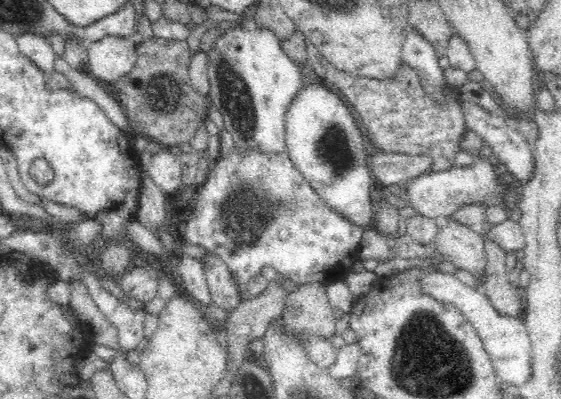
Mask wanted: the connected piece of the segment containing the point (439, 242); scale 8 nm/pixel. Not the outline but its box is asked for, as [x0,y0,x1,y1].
[435,216,485,276]

